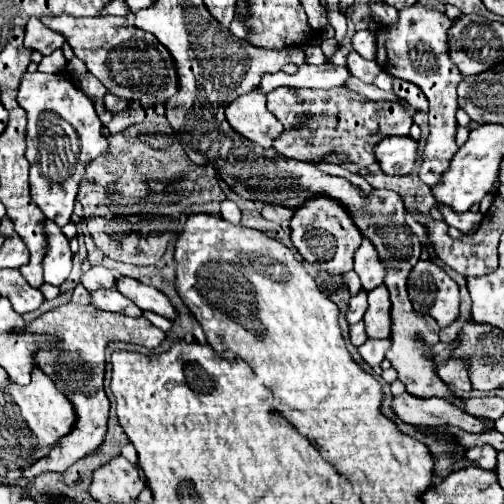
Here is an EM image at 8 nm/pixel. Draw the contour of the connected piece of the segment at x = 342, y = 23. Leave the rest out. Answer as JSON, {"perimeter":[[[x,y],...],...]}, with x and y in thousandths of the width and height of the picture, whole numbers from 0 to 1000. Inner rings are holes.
{"perimeter":[[[649,22],[649,32],[651,42],[655,38],[655,50],[661,46],[665,56],[665,77],[675,83],[687,67],[687,38],[673,22]]]}

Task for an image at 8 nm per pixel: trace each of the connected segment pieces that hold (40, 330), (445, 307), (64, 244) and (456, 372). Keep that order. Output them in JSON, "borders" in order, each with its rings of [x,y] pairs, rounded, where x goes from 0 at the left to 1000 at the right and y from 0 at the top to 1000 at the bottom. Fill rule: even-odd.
{"borders":[[[[143,599],[103,611],[99,619],[75,627],[48,655],[60,663],[107,663],[115,671],[103,694],[71,698],[71,726],[79,726],[83,738],[103,750],[111,770],[119,770],[119,778],[127,778],[127,786],[143,794],[143,806],[151,806],[151,849],[143,849],[143,857],[127,865],[127,873],[119,873],[119,881],[111,881],[111,889],[103,889],[95,905],[79,909],[71,921],[44,937],[52,948],[71,948],[79,937],[91,933],[127,937],[155,909],[171,905],[175,897],[190,893],[194,881],[202,881],[218,813],[218,798],[202,766],[210,683],[222,675],[246,675],[306,690],[329,671],[329,663],[282,627],[238,627],[238,619],[206,619],[187,607],[159,607]]],[[[829,516],[810,548],[810,579],[829,619],[849,619],[873,651],[909,627],[909,563],[861,516]]],[[[91,437],[91,500],[83,516],[87,556],[103,567],[119,567],[139,536],[143,536],[143,500],[135,472],[123,464],[123,452],[103,444],[103,437]]],[[[893,710],[893,714],[877,718],[865,730],[865,738],[877,750],[877,758],[885,758],[889,766],[897,766],[905,774],[921,774],[921,778],[937,774],[937,762],[933,762],[933,750],[929,750],[929,734],[925,734],[925,722],[917,714]]]]}

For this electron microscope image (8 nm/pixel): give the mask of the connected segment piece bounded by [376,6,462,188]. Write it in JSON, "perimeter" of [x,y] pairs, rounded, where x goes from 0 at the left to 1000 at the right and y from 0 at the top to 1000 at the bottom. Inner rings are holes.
{"perimeter":[[[813,12],[794,20],[794,40],[782,52],[758,52],[746,67],[746,119],[782,155],[810,159],[845,187],[853,202],[853,270],[841,294],[841,321],[833,333],[833,357],[845,361],[853,373],[857,365],[873,361],[873,349],[889,337],[889,325],[897,310],[911,296],[905,290],[905,171],[917,159],[917,147],[889,115],[889,91],[885,91],[885,63],[893,56],[893,36],[885,36],[877,24],[861,16],[841,12]]]}

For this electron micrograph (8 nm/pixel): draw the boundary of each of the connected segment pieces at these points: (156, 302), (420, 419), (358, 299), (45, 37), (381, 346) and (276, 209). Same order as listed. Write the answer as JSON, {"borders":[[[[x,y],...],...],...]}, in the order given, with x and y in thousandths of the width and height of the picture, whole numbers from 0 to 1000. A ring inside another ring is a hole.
{"borders":[[[[246,548],[246,552],[230,556],[230,575],[238,583],[254,587],[262,599],[270,599],[274,611],[282,611],[282,615],[302,615],[302,619],[310,619],[325,631],[337,631],[337,635],[349,631],[349,615],[341,611],[337,595],[302,567],[290,567],[266,552]]],[[[798,782],[782,790],[778,810],[786,825],[794,825],[802,837],[813,837],[813,841],[837,841],[837,845],[893,841],[925,857],[968,853],[960,849],[960,837],[948,825],[917,817],[913,810],[905,810],[881,790],[825,790],[817,782]]],[[[714,571],[714,579],[694,591],[694,615],[690,615],[690,643],[706,643],[722,631],[722,619],[730,615],[730,579],[722,579],[722,571]]],[[[60,36],[52,48],[52,75],[48,87],[63,99],[83,103],[87,111],[103,107],[103,99],[119,95],[127,87],[127,71],[119,63],[103,63],[95,52],[87,52],[75,36]]],[[[734,671],[710,690],[710,698],[742,730],[742,726],[754,726],[754,718],[762,714],[770,690],[774,690],[774,671],[770,675],[738,675]]],[[[516,401],[516,425],[528,437],[552,440],[556,448],[571,448],[575,433],[579,433],[579,417],[571,409],[560,405],[532,405],[532,401]]]]}

